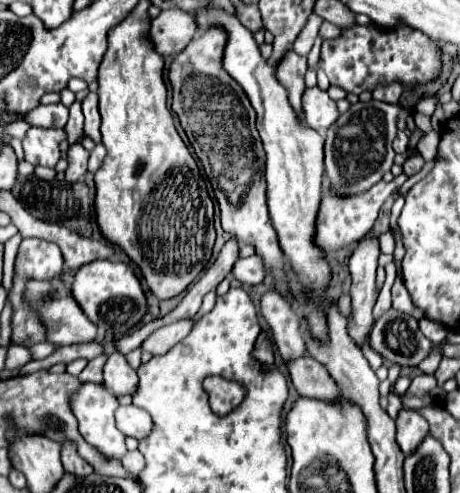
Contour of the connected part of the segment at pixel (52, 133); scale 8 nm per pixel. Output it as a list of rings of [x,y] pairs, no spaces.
[[[33,126],[23,138],[25,160],[33,166],[53,168],[59,160],[59,142],[63,140],[65,140],[65,132],[61,128]]]

